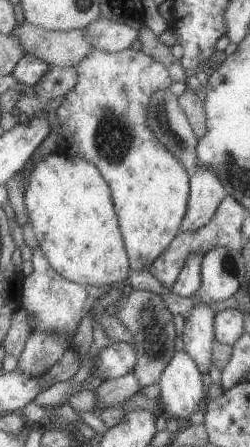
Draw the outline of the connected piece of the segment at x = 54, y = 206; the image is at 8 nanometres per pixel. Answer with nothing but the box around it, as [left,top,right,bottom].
[24,150,130,288]

